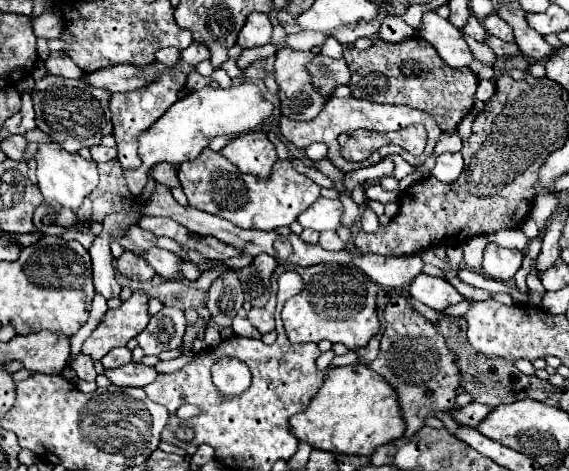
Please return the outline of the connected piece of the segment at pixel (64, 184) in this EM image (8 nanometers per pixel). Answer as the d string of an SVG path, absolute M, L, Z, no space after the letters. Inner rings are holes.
M48 142L38 144L36 152L36 176L38 176L38 188L44 196L44 202L48 204L62 204L68 208L78 208L82 200L98 186L98 168L94 160L86 160L80 154L70 154L60 144Z

